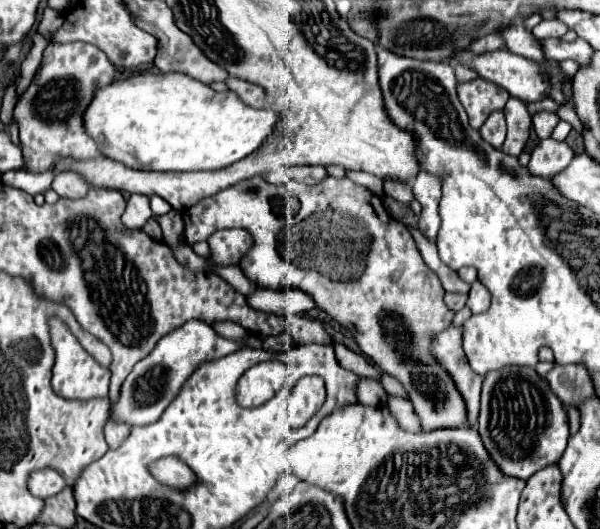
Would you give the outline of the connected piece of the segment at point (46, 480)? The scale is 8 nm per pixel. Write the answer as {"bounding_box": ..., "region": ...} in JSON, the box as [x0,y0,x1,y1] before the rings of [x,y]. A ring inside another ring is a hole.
{"bounding_box":[28,469,66,499],"region":[[[42,469],[28,477],[28,491],[40,499],[48,499],[48,497],[60,493],[64,487],[66,487],[66,483],[64,483],[62,475],[56,473],[54,469]]]}

